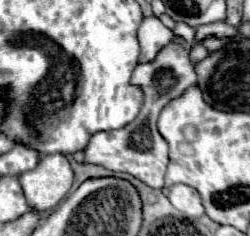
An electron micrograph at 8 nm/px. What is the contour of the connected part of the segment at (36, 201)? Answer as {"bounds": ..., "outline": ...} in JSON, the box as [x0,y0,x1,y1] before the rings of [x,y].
{"bounds":[18,154,72,212],"outline":[[[62,154],[42,156],[36,168],[24,172],[18,180],[30,208],[36,212],[52,210],[66,198],[72,186],[70,160]]]}

